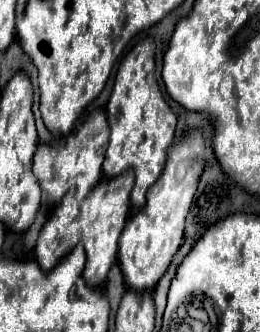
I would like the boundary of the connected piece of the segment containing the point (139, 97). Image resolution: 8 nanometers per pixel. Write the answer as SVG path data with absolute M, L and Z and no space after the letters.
M151 37L139 41L123 57L115 75L113 93L107 101L107 121L111 135L103 161L103 177L111 179L125 171L125 167L133 167L135 187L131 191L131 205L133 209L141 209L145 205L147 189L157 181L165 167L167 149L175 139L177 127L177 115L163 99L155 79L155 43Z

